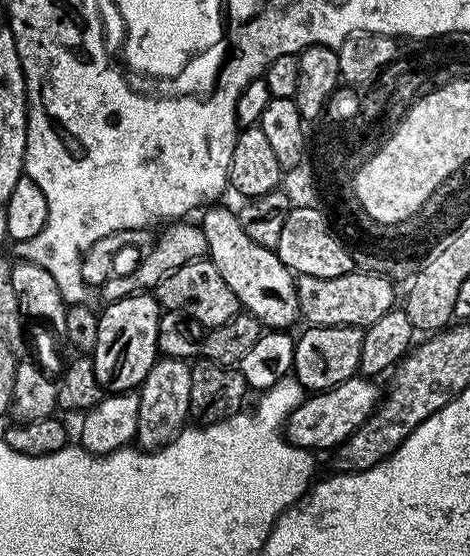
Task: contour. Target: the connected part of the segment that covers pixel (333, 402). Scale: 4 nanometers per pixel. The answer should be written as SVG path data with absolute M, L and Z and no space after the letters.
M353 377L337 387L309 394L288 414L289 441L313 453L339 448L379 407L382 391L372 383L375 382L368 377Z

